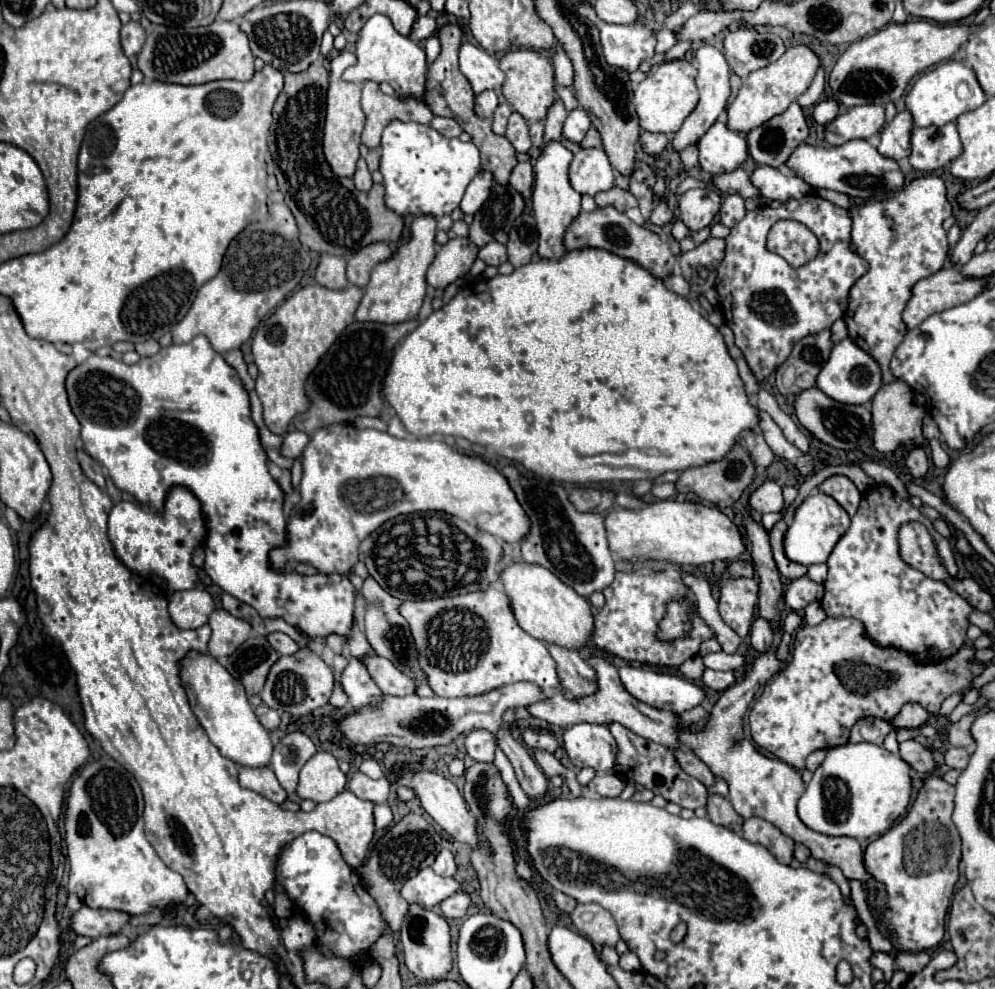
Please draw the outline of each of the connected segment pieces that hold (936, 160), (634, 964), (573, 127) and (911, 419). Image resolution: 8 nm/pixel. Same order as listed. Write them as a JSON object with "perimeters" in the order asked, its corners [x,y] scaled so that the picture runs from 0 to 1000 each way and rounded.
{"perimeters":[[[[959,124],[947,128],[919,128],[915,167],[923,173],[941,173],[955,167],[967,155],[967,145]]],[[[627,964],[623,966],[623,978],[627,982],[643,982],[645,976],[643,976],[643,970],[637,966],[637,964]]],[[[581,108],[581,110],[577,110],[577,112],[569,118],[565,137],[567,137],[571,143],[575,143],[575,145],[583,145],[583,143],[587,141],[587,137],[589,137],[591,130],[593,130],[593,118],[591,118],[591,114],[589,114],[587,110]]],[[[898,385],[886,389],[876,403],[876,432],[878,432],[878,454],[884,458],[898,458],[907,450],[931,452],[933,446],[927,440],[927,422],[931,420],[929,412],[923,412],[917,405],[917,393],[909,385]]]]}

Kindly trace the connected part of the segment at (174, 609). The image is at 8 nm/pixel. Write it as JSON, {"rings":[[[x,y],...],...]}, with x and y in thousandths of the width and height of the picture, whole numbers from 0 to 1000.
{"rings":[[[195,594],[187,598],[169,600],[169,618],[181,636],[199,636],[209,630],[215,608],[207,596]]]}

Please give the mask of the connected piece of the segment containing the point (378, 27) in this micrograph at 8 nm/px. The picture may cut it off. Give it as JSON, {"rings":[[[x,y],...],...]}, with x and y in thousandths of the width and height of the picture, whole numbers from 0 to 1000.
{"rings":[[[376,15],[368,21],[364,31],[360,33],[358,58],[360,58],[360,64],[346,72],[346,76],[344,76],[346,82],[354,82],[354,84],[388,82],[394,86],[394,90],[398,92],[400,98],[416,98],[416,100],[424,102],[426,86],[428,86],[428,72],[430,72],[428,54],[412,37],[402,35],[390,17]]]}

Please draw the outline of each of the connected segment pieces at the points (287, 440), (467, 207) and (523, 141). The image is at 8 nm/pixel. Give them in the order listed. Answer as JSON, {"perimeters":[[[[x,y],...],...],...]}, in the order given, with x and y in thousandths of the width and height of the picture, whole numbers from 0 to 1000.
{"perimeters":[[[[295,434],[295,436],[287,438],[287,440],[285,440],[285,450],[283,450],[283,460],[285,460],[285,462],[293,462],[293,464],[302,462],[302,458],[304,458],[306,452],[310,450],[310,446],[312,446],[312,440],[306,438],[306,436]]],[[[482,173],[482,175],[472,183],[472,187],[470,187],[468,195],[466,195],[466,201],[464,201],[464,205],[462,205],[462,211],[464,211],[466,215],[476,217],[476,215],[482,211],[482,207],[490,201],[490,195],[492,195],[492,191],[494,191],[494,183],[496,183],[494,175]]],[[[515,114],[511,120],[511,132],[509,132],[509,141],[517,147],[517,151],[521,155],[529,155],[535,149],[533,143],[533,134],[531,134],[531,124],[527,122],[527,118],[523,114]]]]}

